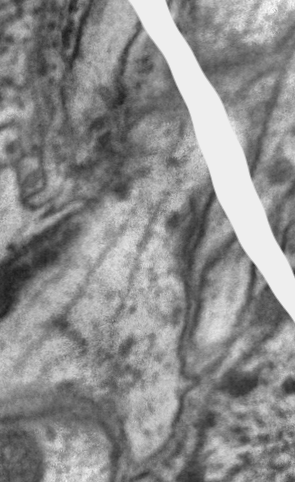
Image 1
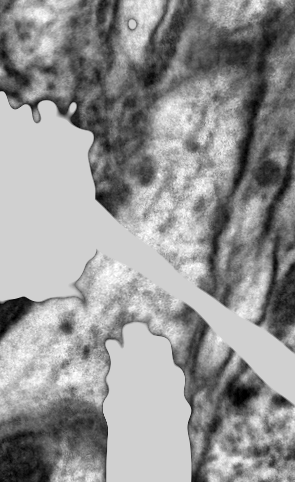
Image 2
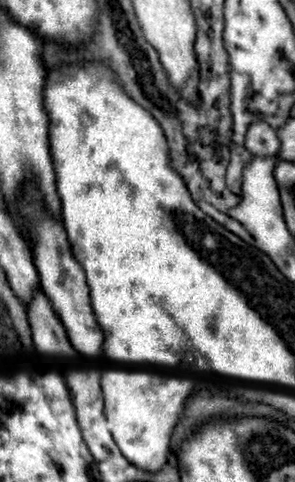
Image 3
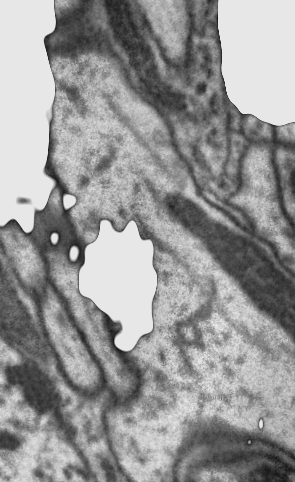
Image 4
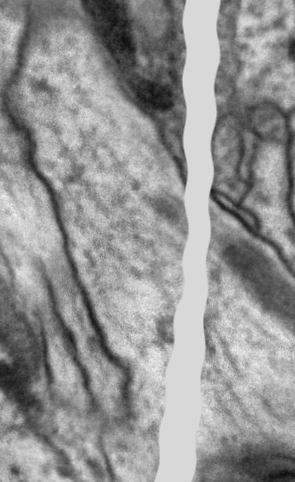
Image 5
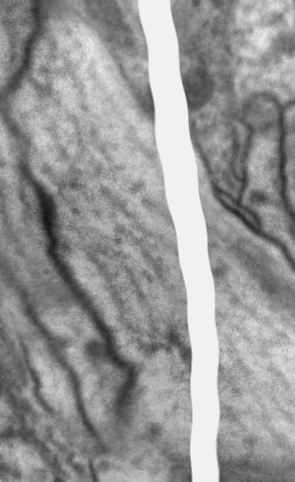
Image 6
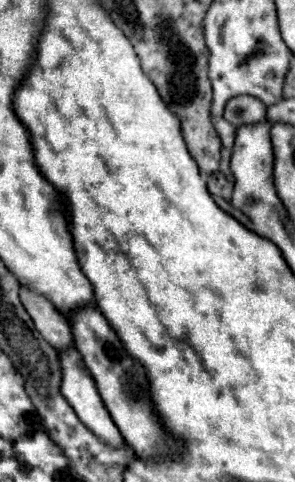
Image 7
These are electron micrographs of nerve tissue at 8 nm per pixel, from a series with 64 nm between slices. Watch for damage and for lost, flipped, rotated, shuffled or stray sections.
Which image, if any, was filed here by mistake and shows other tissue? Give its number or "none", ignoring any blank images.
none

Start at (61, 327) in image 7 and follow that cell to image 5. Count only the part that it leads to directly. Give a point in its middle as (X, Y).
(35, 290)

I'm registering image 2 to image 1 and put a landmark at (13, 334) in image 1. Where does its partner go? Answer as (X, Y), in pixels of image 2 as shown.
(24, 336)

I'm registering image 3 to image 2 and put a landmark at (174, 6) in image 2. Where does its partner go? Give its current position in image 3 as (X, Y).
(130, 20)

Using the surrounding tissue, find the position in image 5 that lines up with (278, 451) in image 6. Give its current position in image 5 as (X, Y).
(271, 456)

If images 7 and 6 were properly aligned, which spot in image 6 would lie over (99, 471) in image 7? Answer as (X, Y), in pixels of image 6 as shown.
(73, 474)

